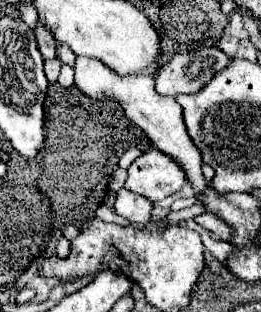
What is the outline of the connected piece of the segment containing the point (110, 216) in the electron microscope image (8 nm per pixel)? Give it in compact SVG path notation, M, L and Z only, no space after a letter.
M100 206L100 208L96 210L96 216L98 216L100 220L104 220L104 222L112 222L112 224L118 224L118 226L128 226L128 224L130 224L126 218L122 218L120 214L116 214L114 208L108 208L108 206Z

